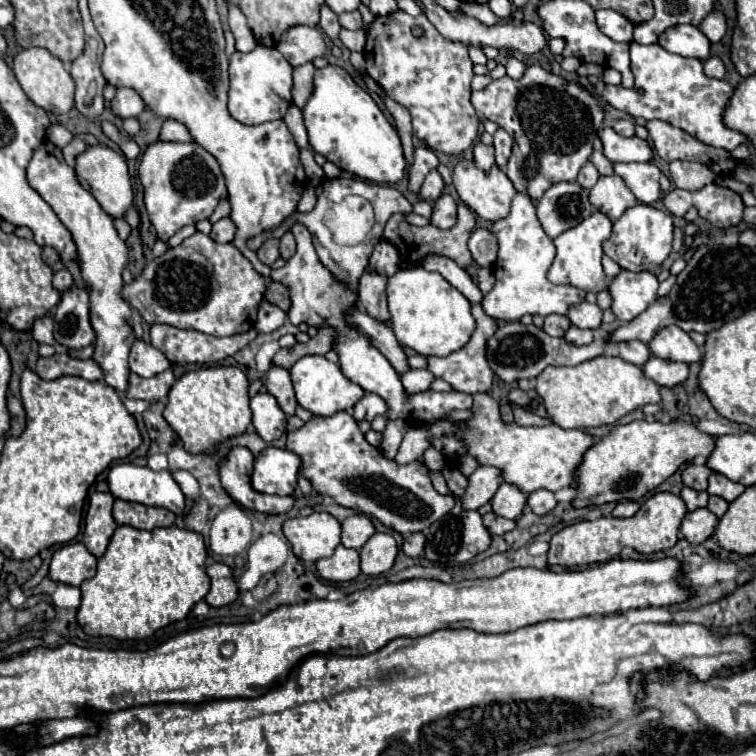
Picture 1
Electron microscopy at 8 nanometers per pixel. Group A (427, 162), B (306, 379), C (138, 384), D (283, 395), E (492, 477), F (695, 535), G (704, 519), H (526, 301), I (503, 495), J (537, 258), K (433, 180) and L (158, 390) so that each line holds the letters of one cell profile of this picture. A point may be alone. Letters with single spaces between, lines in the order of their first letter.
A
B
C L
D
E
F G
H J
I
K

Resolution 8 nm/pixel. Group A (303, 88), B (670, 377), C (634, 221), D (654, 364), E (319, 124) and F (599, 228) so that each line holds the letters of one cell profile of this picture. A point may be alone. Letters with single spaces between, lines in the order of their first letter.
A
B D
C
E
F

